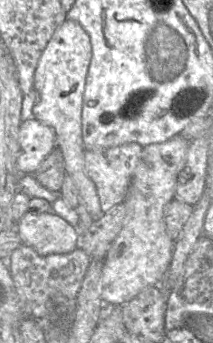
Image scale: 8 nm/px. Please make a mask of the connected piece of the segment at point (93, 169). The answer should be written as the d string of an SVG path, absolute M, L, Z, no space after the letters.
M126 143L84 151L84 168L95 184L104 213L125 199L142 150L137 143Z

